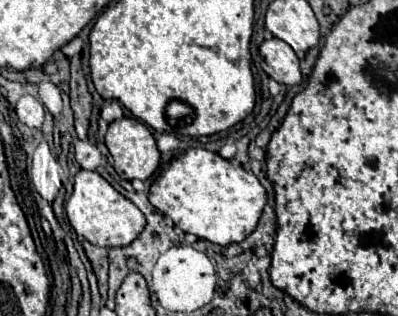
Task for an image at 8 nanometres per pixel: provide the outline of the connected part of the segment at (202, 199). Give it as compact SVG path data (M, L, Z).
M188 149L173 158L152 181L150 203L168 215L178 229L216 245L240 243L254 229L266 205L266 189L254 173L242 169L218 153L206 149Z

